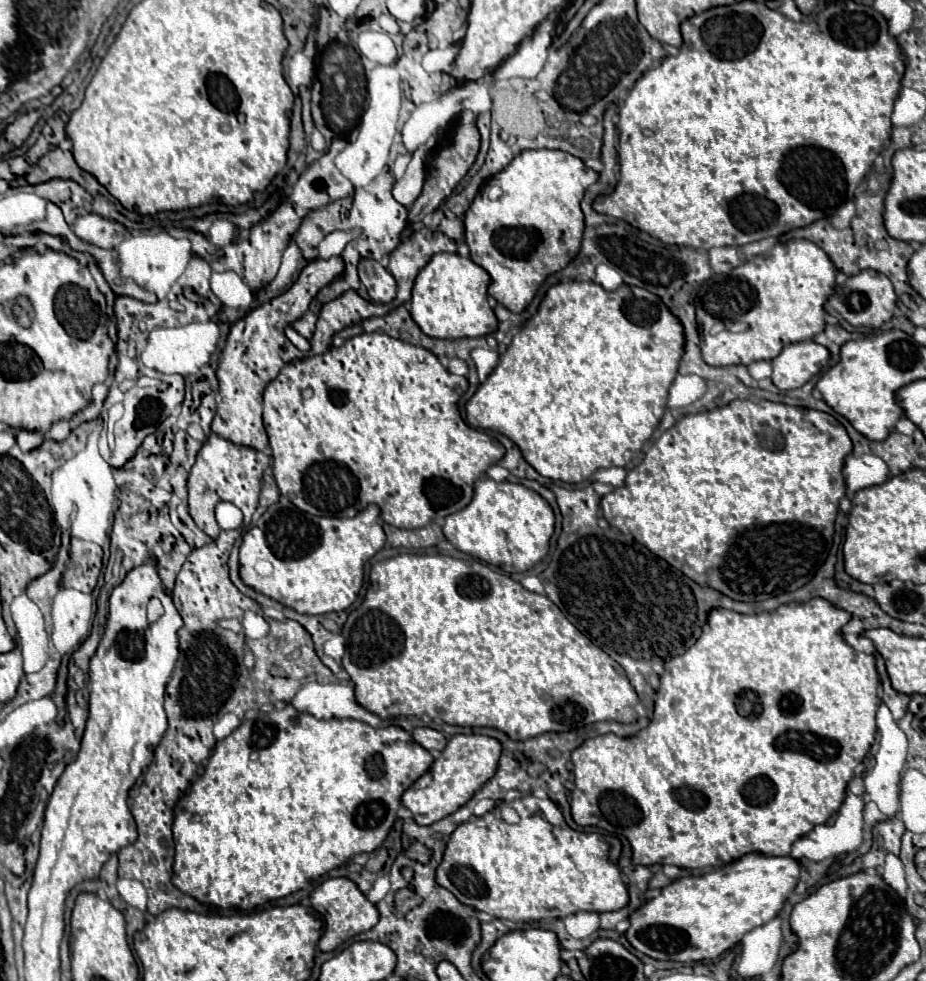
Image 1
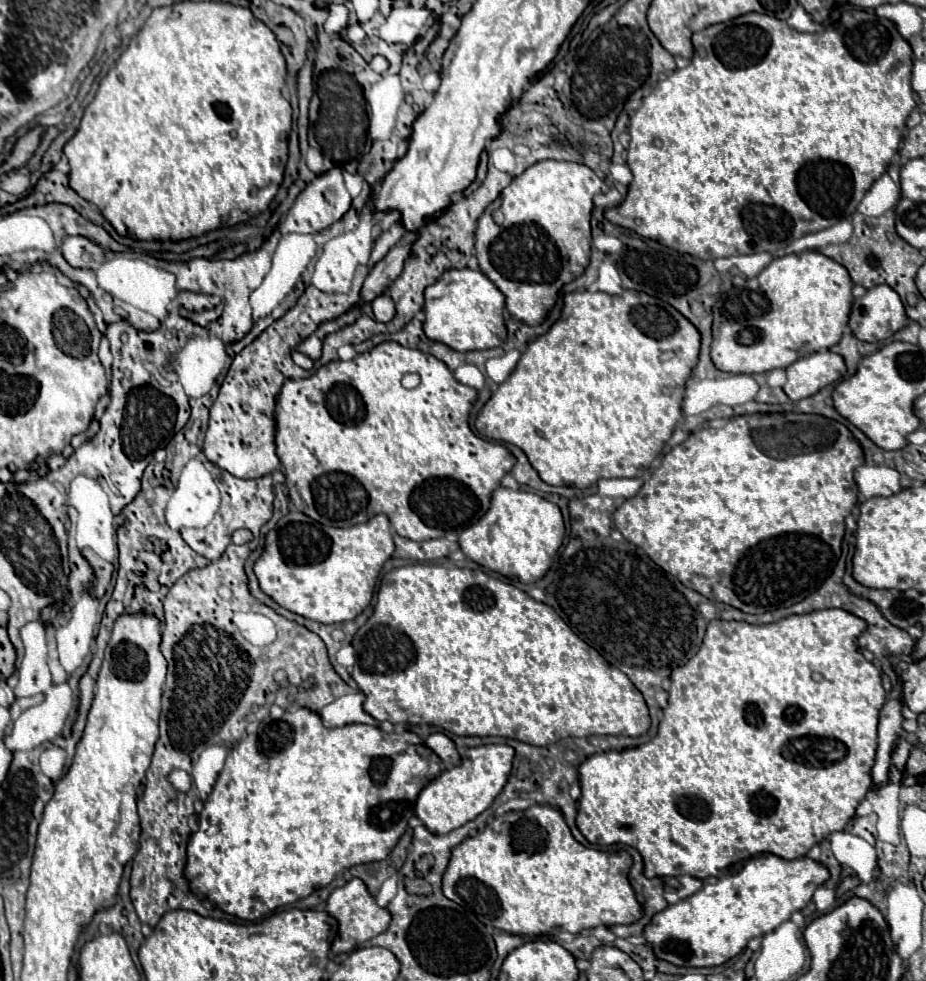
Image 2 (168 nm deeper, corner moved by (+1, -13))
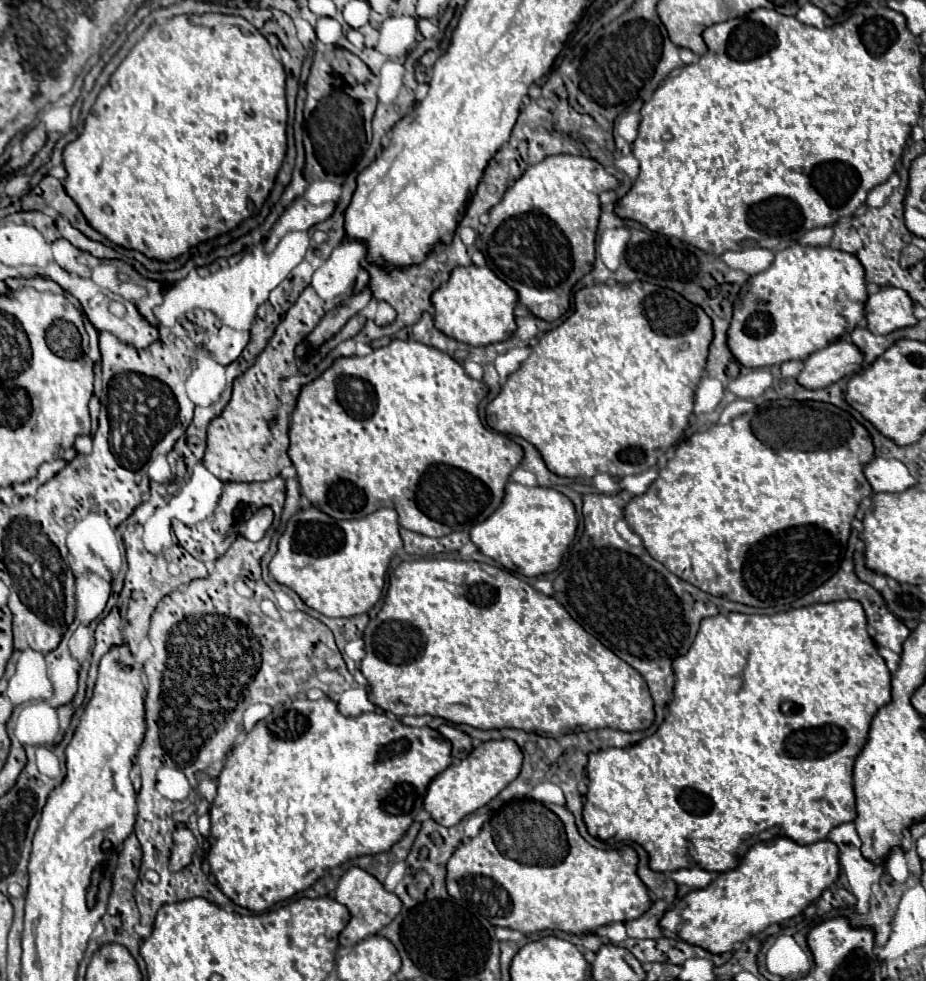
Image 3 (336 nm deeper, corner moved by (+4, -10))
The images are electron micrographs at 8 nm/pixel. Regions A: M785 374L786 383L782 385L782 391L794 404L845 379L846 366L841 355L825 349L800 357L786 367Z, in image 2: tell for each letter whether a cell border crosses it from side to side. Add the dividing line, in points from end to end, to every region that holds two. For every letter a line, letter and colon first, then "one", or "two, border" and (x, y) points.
A: one

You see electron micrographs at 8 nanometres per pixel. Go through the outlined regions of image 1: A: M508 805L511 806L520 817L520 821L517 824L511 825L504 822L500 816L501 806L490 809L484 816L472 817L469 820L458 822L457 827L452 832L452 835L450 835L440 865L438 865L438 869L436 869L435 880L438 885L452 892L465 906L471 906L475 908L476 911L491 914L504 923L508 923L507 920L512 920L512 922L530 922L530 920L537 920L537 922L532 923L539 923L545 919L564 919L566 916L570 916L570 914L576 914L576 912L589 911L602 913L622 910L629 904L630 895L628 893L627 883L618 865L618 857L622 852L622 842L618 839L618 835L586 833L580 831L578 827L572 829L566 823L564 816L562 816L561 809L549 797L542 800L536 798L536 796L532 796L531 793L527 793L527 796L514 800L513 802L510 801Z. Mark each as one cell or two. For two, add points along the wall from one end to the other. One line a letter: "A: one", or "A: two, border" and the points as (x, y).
A: one

